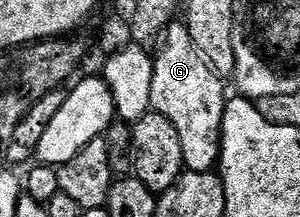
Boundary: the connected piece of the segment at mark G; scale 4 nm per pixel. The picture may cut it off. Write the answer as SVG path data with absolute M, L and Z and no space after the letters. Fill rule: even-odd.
M176 20L163 31L161 35L161 43L159 54L154 55L155 67L153 68L153 96L151 97L151 110L156 114L163 114L169 120L169 124L173 124L173 128L177 128L177 136L181 136L181 156L183 157L184 167L192 174L209 174L212 173L220 165L221 147L223 145L223 113L227 107L228 95L223 95L224 79L213 72L213 68L209 68L209 64L205 60L205 56L201 56L201 52L197 52L197 44L193 44L193 36L189 36L186 25L182 21Z

